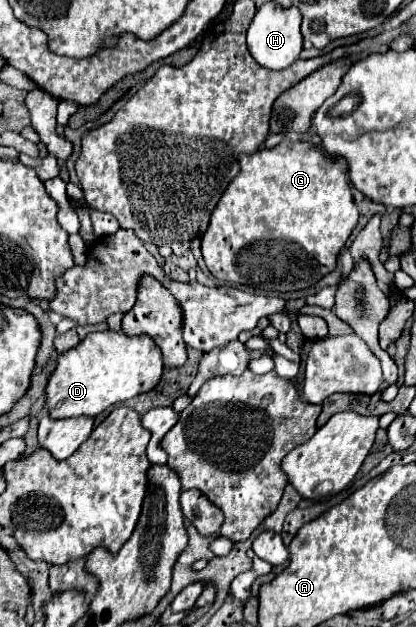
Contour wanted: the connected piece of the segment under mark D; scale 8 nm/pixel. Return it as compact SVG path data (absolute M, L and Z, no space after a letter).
M103 330L91 332L81 344L59 356L57 368L45 388L45 408L53 418L91 416L95 418L105 408L135 398L153 390L163 374L161 350L151 336L127 336L123 332Z

